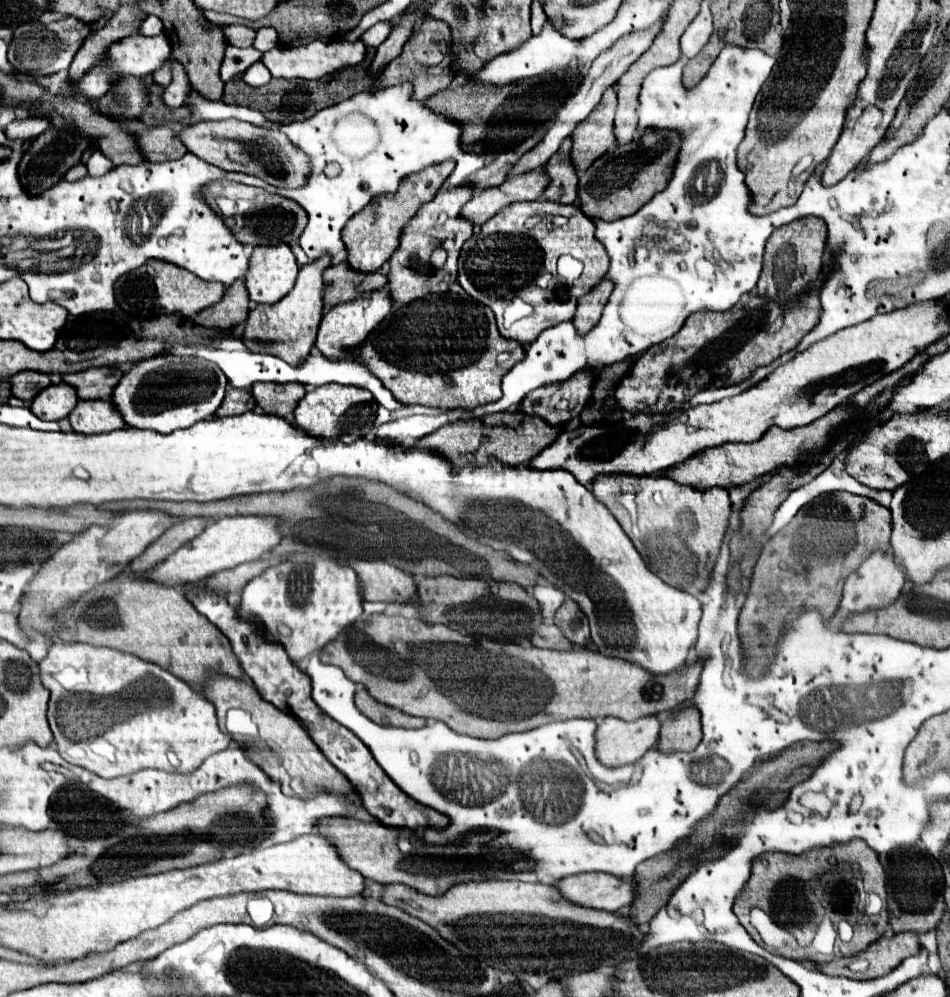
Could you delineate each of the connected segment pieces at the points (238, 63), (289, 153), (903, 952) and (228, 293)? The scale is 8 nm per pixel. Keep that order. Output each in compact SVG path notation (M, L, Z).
M231 44L226 45L223 63L220 73L221 79L226 84L236 75L245 72L253 63L259 61L262 53L253 47L237 48Z
M239 119L227 121L201 121L195 125L181 125L177 131L181 143L199 159L213 163L227 171L241 171L257 175L277 187L301 187L309 175L309 159L297 149L281 131L257 127Z
M895 933L891 937L881 937L871 943L865 951L839 957L829 963L817 963L815 969L825 975L845 975L853 979L875 979L889 973L905 957L911 957L919 951L921 943L915 933Z
M237 281L235 285L225 289L225 297L215 303L211 309L203 309L193 317L193 323L205 325L205 327L219 327L219 329L231 329L247 319L249 311L249 297L245 281Z

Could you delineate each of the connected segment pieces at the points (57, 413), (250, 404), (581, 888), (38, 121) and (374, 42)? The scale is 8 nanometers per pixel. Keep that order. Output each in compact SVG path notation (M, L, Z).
M57 383L43 389L43 393L37 393L37 397L31 403L31 411L41 419L59 421L67 417L77 403L79 403L79 397L75 389L71 389L71 385L67 383Z
M227 389L227 395L221 403L221 407L217 409L215 415L223 417L223 415L241 415L245 411L253 411L255 409L255 399L251 397L251 393L247 389Z
M579 873L565 877L557 883L561 895L577 905L605 909L605 911L627 911L631 909L631 879L621 879L611 873Z
M27 117L21 121L13 121L5 127L9 139L31 139L39 137L47 129L47 117Z
M379 21L377 25L373 25L369 31L361 35L361 41L369 47L379 47L389 33L391 33L391 21Z

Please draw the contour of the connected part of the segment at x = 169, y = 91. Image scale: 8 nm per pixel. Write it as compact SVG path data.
M171 61L169 67L171 67L173 81L171 81L171 85L165 89L163 101L165 101L165 105L169 105L169 107L179 107L179 105L183 105L185 99L191 95L191 85L187 83L187 71L183 69L183 65L181 65L179 61Z

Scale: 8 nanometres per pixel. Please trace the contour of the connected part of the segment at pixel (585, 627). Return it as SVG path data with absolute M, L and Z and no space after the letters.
M565 599L561 609L555 613L555 625L565 633L565 637L579 647L587 647L591 643L589 637L589 619L581 611L581 607L573 599Z

